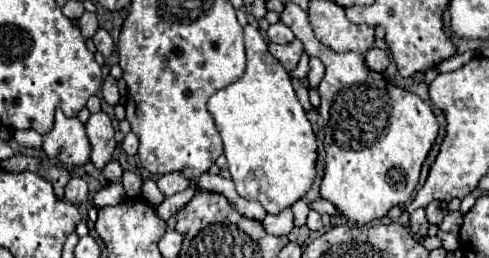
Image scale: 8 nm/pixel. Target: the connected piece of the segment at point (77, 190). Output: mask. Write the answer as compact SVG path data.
M73 177L69 183L67 183L67 187L65 187L65 199L67 201L71 201L73 205L79 205L79 203L83 203L85 199L87 199L87 183L83 181L83 179L79 179L79 177Z

